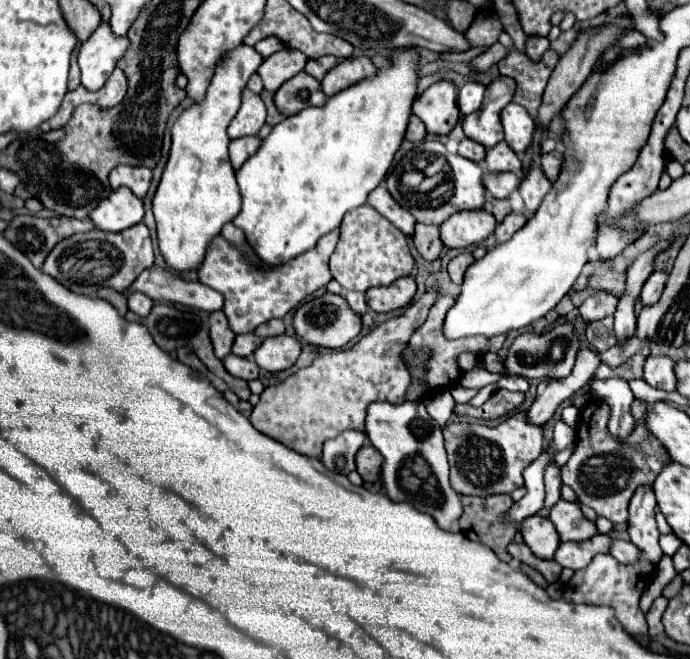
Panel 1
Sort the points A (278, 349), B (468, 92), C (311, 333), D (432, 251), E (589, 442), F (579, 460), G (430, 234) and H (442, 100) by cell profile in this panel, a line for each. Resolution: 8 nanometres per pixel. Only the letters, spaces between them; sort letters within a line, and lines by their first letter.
A
B
C
D G
E F
H

